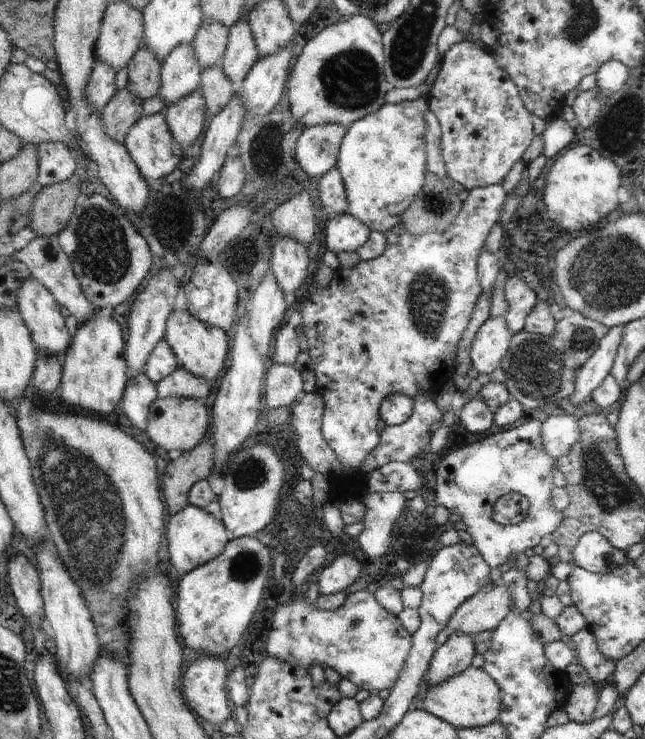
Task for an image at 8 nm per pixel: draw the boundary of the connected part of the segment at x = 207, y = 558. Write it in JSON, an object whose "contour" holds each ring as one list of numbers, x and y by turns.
{"contour":[[191,504,181,512,171,515,167,536,167,562,171,562,177,569,186,573,218,559,226,551,227,544,236,538,222,520,215,519,207,510]]}

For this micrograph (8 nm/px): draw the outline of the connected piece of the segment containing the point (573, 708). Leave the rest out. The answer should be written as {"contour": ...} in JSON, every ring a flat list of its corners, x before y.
{"contour":[[566,684,567,694,562,709,569,721,587,723,595,710,597,690,592,684]]}

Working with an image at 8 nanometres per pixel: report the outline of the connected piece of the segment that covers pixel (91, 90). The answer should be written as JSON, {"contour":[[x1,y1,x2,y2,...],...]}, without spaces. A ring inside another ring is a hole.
{"contour":[[98,60,94,64,94,74,91,75,91,84,87,88,87,100,95,106,95,110,102,108,111,102,118,92,115,84,117,70,111,68,111,64,105,64]]}

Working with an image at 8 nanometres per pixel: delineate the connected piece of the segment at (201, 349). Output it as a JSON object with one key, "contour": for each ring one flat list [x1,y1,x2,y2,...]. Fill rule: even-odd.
{"contour":[[186,309,173,310,169,316,165,340,174,349,180,366,193,372,195,376,203,376,211,385,224,376,225,362,229,356,229,340,227,340,227,333,223,328,211,326,211,324,199,320,198,317,191,316]]}

